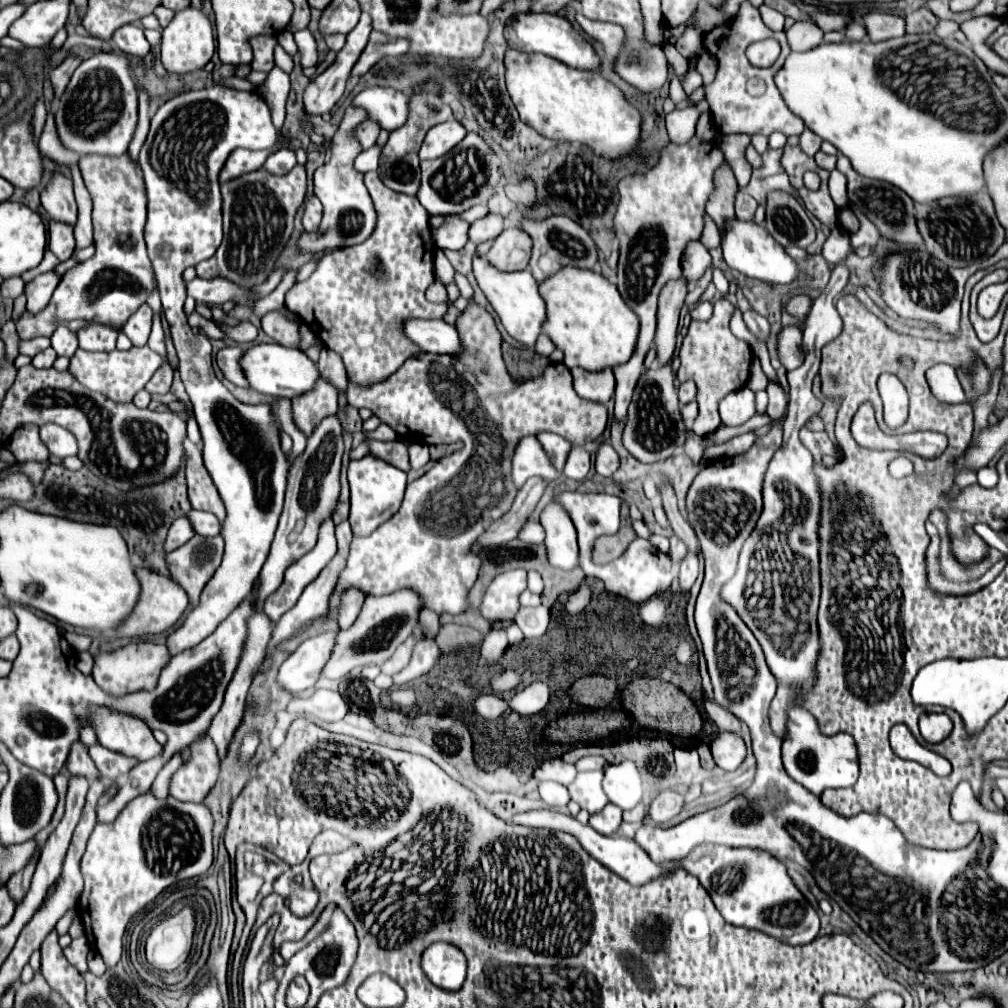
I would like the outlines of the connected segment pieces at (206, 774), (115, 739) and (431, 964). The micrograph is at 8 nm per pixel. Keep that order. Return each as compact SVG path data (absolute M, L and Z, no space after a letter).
M208 735L196 739L196 743L192 743L190 747L192 759L186 767L174 773L170 795L180 801L202 803L218 779L220 759L216 757L216 747Z
M88 711L88 721L98 737L98 743L140 761L162 753L162 745L154 739L152 729L134 715L120 715L120 711Z
M434 943L422 954L426 976L438 987L458 991L466 977L466 957L450 943Z

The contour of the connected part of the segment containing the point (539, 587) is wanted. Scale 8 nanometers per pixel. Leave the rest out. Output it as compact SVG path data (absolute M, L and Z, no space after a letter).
M537 572L527 574L527 583L527 590L525 590L521 596L538 596L538 600L541 600L544 585L540 574Z

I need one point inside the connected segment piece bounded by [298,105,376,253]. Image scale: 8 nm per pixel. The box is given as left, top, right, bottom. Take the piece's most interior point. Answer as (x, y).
(349, 217)

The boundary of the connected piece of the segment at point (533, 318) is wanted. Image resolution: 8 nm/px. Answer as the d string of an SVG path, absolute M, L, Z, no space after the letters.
M478 255L472 257L472 269L474 269L474 277L476 277L478 287L482 289L482 293L490 301L492 309L498 313L504 329L516 341L520 341L524 347L534 347L536 337L542 333L542 321L546 317L546 313L544 313L546 305L538 293L538 283L534 281L532 273L528 269L518 271L518 273L496 271L496 267L492 267L484 257L478 257Z

